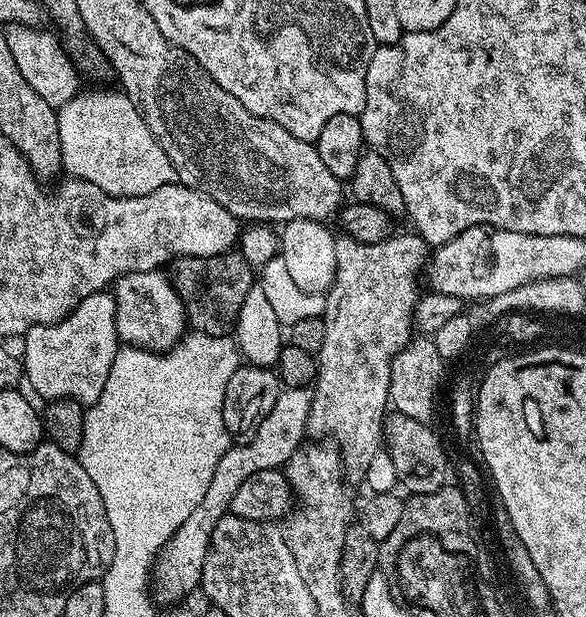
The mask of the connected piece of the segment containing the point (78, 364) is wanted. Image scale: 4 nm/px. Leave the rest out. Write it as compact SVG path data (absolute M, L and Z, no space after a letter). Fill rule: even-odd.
M113 292L88 295L67 317L51 325L33 325L22 343L20 360L25 384L30 384L42 399L72 399L84 407L94 405L100 399L100 391L104 391L112 359L120 348Z

